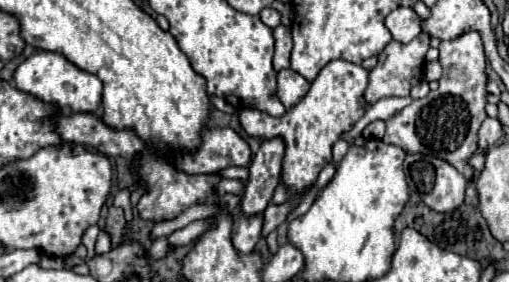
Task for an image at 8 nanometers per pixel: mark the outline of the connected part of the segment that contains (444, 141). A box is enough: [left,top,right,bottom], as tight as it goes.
[385,31,487,181]

